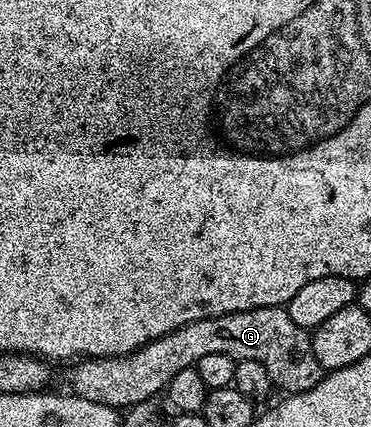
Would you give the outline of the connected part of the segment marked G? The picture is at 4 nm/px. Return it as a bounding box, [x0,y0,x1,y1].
[70,305,322,411]

